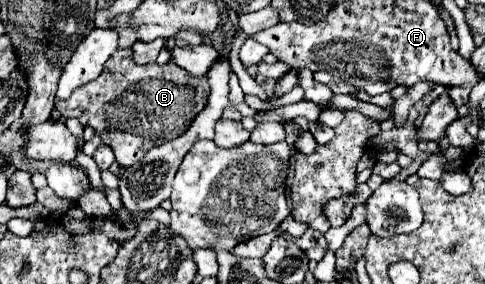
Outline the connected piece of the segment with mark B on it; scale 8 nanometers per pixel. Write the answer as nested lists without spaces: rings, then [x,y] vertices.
[[[120,48],[106,62],[104,72],[96,80],[76,88],[72,96],[58,102],[56,108],[64,118],[78,118],[82,124],[90,124],[102,142],[114,150],[116,162],[128,168],[142,160],[150,148],[182,136],[182,132],[190,128],[194,116],[206,106],[208,94],[210,86],[206,78],[190,76],[174,62],[164,66],[138,66],[132,60],[132,48]]]

